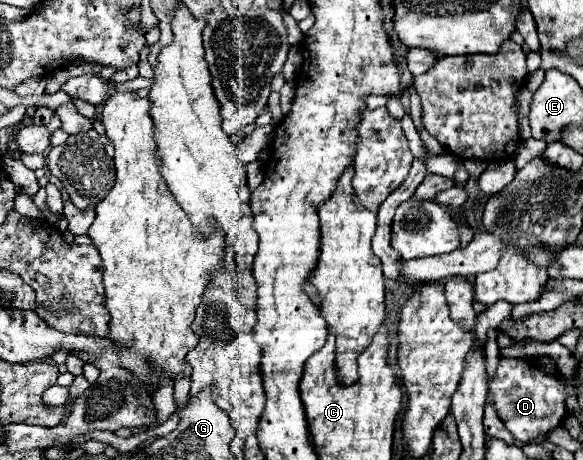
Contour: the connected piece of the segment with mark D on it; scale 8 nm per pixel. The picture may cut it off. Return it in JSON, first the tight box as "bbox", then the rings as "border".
{"bbox":[489,358,567,444],"border":[[[501,358],[497,376],[489,384],[489,390],[495,396],[495,410],[497,410],[499,418],[505,422],[507,430],[523,444],[535,436],[547,434],[549,430],[561,426],[561,422],[567,414],[565,380],[561,376],[541,374],[539,368],[529,360]]]}

